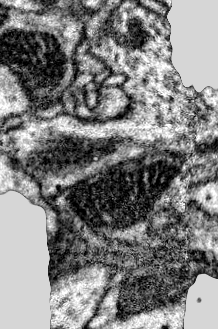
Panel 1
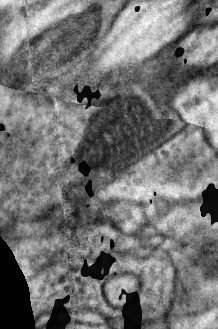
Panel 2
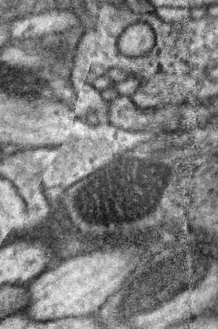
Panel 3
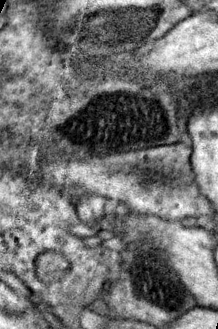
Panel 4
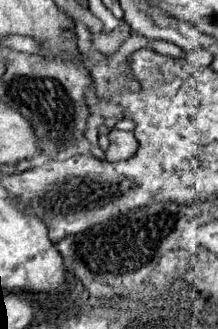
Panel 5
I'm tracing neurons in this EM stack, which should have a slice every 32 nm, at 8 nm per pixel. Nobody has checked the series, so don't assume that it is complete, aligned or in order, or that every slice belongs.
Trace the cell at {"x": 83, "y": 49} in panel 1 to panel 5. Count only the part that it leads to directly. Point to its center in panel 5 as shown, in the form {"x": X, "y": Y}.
{"x": 110, "y": 110}

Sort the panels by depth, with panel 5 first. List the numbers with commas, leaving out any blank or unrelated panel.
5, 1, 4, 2, 3

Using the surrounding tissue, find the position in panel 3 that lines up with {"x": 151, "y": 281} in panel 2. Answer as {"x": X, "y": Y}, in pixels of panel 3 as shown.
{"x": 108, "y": 43}

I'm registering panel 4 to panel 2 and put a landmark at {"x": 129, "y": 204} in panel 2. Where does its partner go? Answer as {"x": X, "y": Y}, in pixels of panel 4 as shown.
{"x": 94, "y": 190}

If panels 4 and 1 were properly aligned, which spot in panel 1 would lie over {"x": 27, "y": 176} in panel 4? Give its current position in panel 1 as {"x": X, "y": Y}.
{"x": 197, "y": 113}

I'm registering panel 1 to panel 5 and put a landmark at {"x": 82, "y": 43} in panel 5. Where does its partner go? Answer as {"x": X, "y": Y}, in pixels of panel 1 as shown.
{"x": 76, "y": 0}

